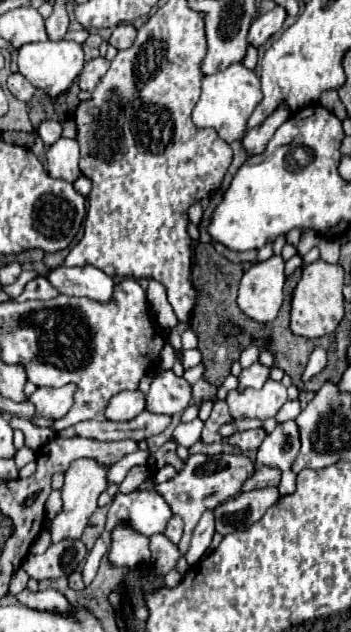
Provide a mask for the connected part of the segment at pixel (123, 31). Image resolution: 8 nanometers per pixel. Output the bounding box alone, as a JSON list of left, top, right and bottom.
[108,24,136,50]

